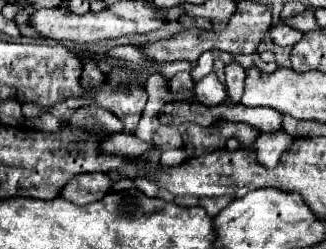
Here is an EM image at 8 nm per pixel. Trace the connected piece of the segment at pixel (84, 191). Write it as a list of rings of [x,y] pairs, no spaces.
[[[89,172],[85,176],[75,176],[63,190],[61,196],[73,204],[91,204],[101,200],[113,190],[113,180],[105,172]]]

